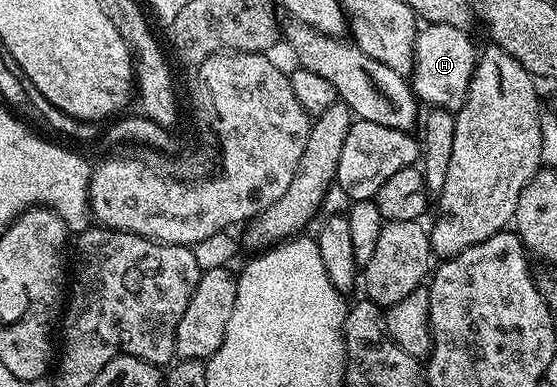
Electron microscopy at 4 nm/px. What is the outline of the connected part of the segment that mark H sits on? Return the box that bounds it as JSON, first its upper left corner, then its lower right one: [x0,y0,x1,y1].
[409,22,477,112]

